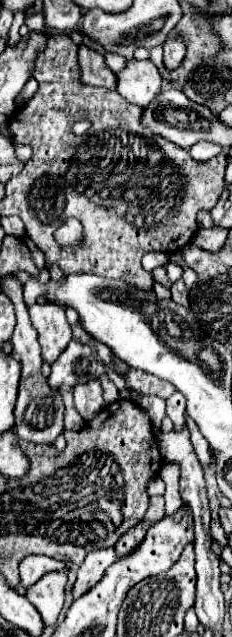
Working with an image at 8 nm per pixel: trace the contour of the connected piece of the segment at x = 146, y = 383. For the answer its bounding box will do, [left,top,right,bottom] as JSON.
[115,358,175,400]

